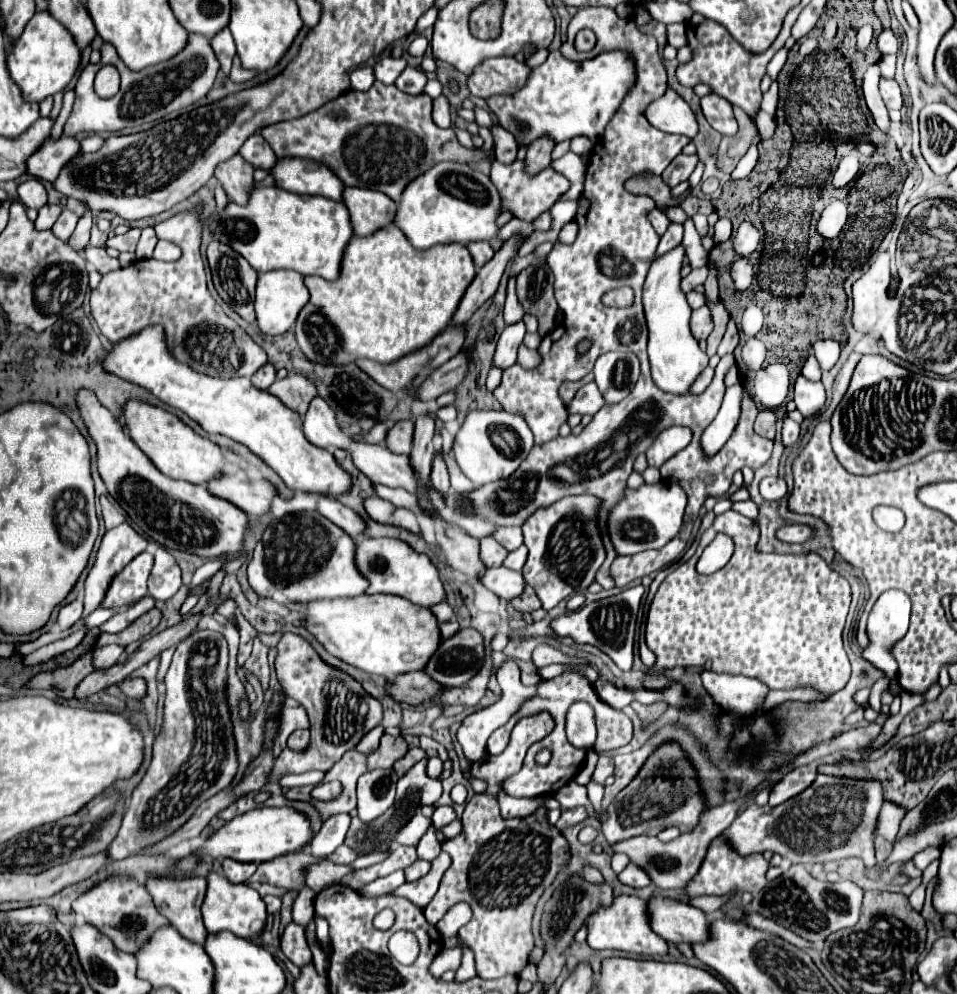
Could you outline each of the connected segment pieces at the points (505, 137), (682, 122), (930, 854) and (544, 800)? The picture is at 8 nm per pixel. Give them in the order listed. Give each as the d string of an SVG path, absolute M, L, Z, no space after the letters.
M494 125L492 139L494 139L494 149L496 149L496 161L506 163L506 165L512 163L518 153L518 145L516 145L516 139L512 137L512 133L508 133L500 125Z
M666 89L662 97L652 101L644 115L652 127L664 133L678 133L690 139L698 133L698 123L690 105L674 89Z
M926 847L924 851L920 851L920 853L916 853L916 857L912 859L914 863L916 863L916 867L918 869L926 869L934 859L938 859L940 857L940 849L936 849L936 847Z
M504 791L498 795L498 805L500 805L500 813L504 817L528 817L530 813L538 811L540 807L548 807L548 809L558 809L560 807L560 803L552 795L510 797L510 795L504 795Z

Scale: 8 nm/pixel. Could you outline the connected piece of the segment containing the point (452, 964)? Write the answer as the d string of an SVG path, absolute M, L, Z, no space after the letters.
M442 949L438 953L438 957L436 957L436 961L432 961L430 973L434 977L440 977L448 969L456 971L460 967L460 957L462 957L462 951L460 949Z

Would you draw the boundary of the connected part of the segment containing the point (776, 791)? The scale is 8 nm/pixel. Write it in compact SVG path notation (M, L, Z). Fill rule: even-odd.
M798 767L794 771L790 771L770 793L770 807L776 807L792 797L796 797L800 791L808 789L814 779L818 775L818 769L804 769L804 767Z

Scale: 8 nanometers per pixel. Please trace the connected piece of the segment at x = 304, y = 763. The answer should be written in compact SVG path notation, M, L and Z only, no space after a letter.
M284 633L278 641L276 673L284 693L296 699L310 717L310 743L300 753L284 753L276 757L276 773L306 773L306 771L328 771L340 757L354 749L358 741L382 721L382 705L370 697L358 681L346 673L326 665L308 641L294 633Z

